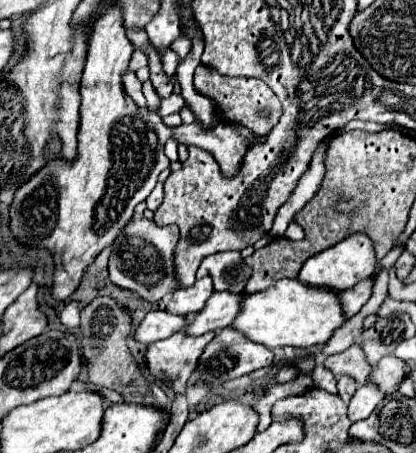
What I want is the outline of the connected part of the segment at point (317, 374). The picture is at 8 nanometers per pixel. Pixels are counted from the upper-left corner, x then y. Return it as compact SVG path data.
M317 364L312 372L312 379L315 387L325 389L330 393L337 394L337 380L333 377L333 373L324 365Z

